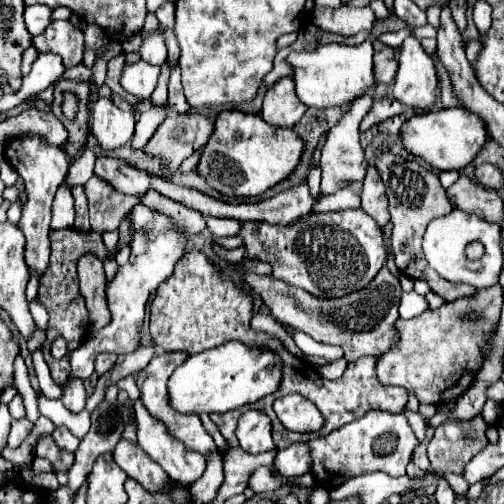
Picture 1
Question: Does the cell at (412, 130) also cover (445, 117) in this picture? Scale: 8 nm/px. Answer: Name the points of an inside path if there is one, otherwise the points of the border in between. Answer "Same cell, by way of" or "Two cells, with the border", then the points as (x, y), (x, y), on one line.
Same cell, by way of (428, 121)

